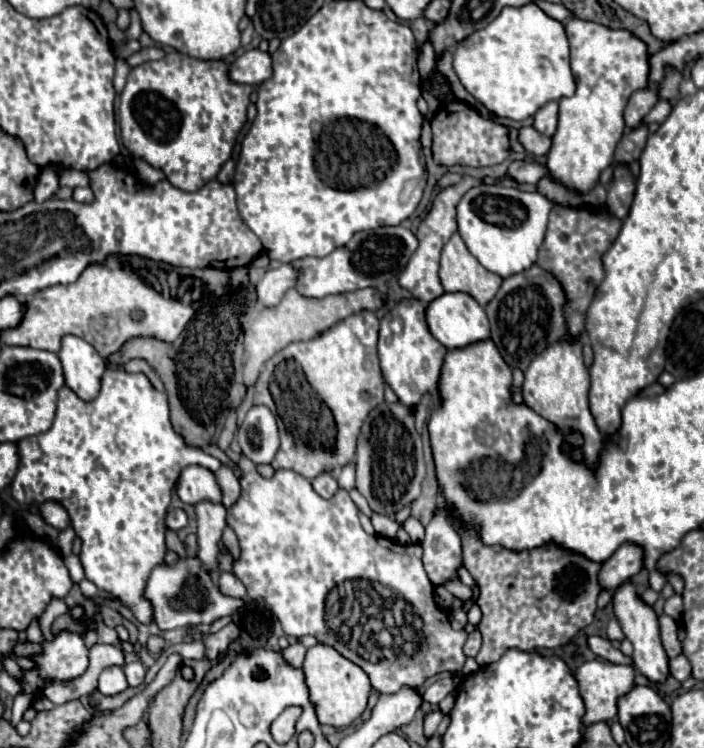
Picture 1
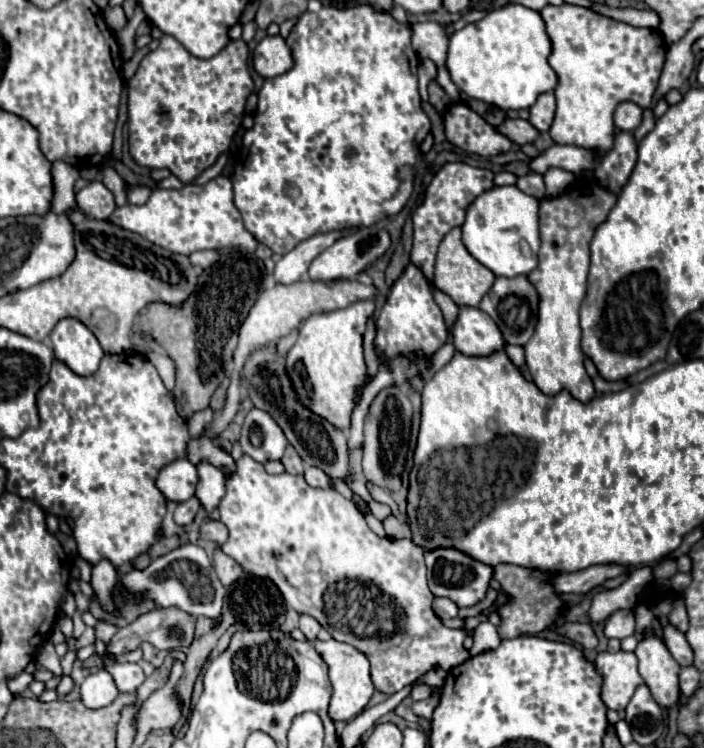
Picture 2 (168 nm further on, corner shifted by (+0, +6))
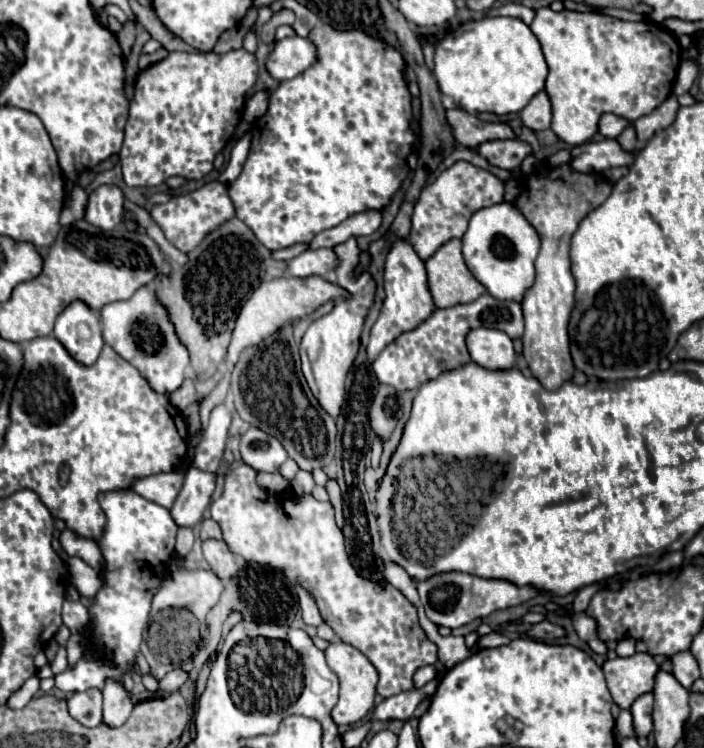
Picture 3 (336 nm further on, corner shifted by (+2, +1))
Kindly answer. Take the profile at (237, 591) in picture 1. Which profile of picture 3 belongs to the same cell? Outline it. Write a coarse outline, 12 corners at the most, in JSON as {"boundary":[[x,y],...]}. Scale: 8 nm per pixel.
{"boundary":[[224,541],[202,543],[204,557],[222,581],[238,573]]}

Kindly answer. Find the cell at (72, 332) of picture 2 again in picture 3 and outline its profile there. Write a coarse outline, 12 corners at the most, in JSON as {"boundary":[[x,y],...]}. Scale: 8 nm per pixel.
{"boundary":[[82,303],[56,319],[54,337],[80,365],[104,347],[100,319]]}

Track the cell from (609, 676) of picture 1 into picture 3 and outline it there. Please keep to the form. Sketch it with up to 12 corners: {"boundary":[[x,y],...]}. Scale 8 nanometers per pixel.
{"boundary":[[648,653],[606,659],[620,709],[652,691],[658,665]]}

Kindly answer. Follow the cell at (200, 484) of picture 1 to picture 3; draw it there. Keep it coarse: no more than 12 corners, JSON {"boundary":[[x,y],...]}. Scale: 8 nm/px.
{"boundary":[[184,473],[136,479],[132,489],[170,509],[184,485]]}

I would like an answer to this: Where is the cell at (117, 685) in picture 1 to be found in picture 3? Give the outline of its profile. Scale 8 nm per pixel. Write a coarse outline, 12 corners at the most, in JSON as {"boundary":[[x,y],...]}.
{"boundary":[[102,691],[68,699],[70,715],[86,727],[102,723]]}

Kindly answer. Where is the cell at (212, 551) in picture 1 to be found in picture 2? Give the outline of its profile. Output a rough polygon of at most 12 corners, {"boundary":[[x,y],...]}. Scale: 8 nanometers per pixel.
{"boundary":[[210,462],[198,468],[196,496],[210,512],[220,504],[226,476]]}

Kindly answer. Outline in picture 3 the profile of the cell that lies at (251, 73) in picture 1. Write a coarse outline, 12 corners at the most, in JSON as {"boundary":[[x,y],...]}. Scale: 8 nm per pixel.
{"boundary":[[304,37],[276,41],[266,69],[276,81],[306,71],[316,47]]}

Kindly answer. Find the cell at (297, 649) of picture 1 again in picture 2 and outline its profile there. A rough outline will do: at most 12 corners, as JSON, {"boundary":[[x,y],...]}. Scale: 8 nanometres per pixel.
{"boundary":[[300,614],[300,630],[316,640],[322,626],[308,614]]}

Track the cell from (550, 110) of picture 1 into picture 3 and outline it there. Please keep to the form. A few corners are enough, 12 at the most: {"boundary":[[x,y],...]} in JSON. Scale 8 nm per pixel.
{"boundary":[[540,91],[524,109],[522,123],[546,131],[552,121],[550,99]]}

